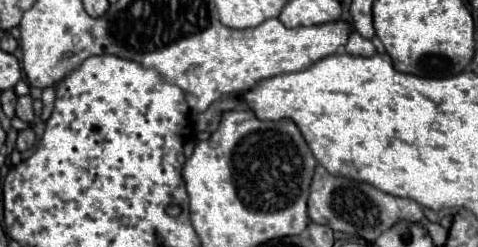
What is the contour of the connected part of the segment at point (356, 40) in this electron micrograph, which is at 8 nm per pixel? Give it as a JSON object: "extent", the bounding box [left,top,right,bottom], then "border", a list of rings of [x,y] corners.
{"extent":[345,32,377,56],"border":[[[351,32],[345,48],[347,48],[347,54],[353,54],[353,56],[373,56],[377,52],[375,46],[373,46],[373,42],[367,40],[367,38],[363,38],[357,32]]]}

